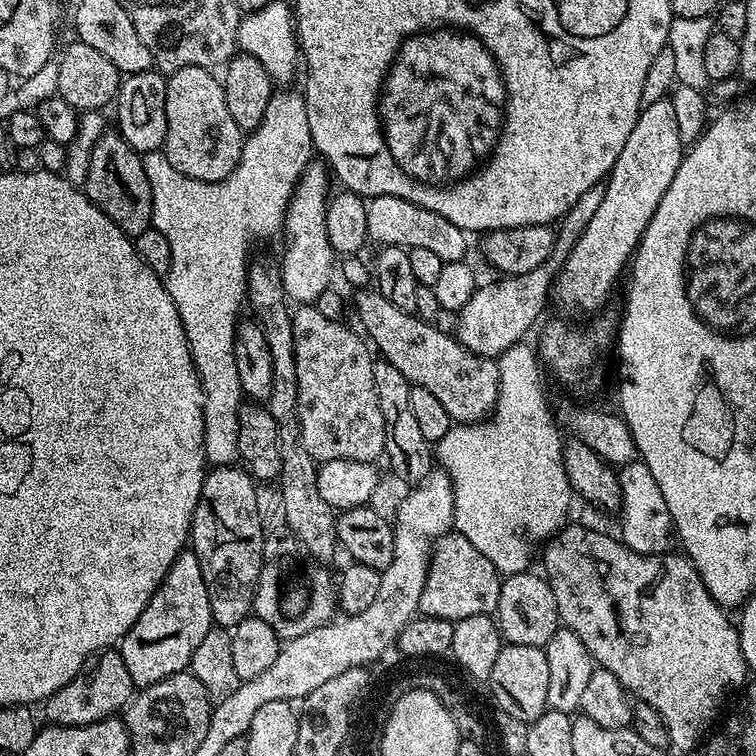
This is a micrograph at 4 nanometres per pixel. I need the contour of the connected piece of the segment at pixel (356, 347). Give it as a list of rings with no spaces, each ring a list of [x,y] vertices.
[[[316,306],[297,307],[292,325],[302,446],[318,462],[379,461],[384,456],[386,430],[384,415],[378,410],[378,394],[374,394],[374,356],[369,345],[359,331],[351,332],[344,322],[331,320]]]

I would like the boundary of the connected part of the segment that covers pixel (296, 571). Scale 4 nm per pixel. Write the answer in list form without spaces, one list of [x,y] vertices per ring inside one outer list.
[[[291,534],[269,535],[264,541],[264,561],[252,599],[252,612],[281,641],[310,634],[318,626],[329,623],[337,611],[336,584],[328,581],[327,567],[312,559],[311,554]]]

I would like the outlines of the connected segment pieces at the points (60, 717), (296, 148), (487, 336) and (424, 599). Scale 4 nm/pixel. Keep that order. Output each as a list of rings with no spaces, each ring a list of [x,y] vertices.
[[[105,650],[95,657],[94,663],[87,671],[66,682],[62,690],[50,694],[48,699],[43,701],[42,709],[44,708],[44,716],[48,719],[45,721],[49,725],[82,726],[123,713],[132,703],[133,695],[134,685],[130,678],[130,670],[126,670],[122,654],[118,650]]]
[[[292,90],[273,91],[262,124],[257,126],[255,132],[244,136],[240,161],[227,180],[213,184],[195,180],[174,170],[163,151],[143,153],[146,178],[152,191],[152,227],[162,230],[166,242],[170,242],[172,261],[166,287],[170,298],[174,298],[178,318],[182,318],[192,361],[200,375],[200,389],[204,392],[204,459],[212,466],[232,466],[238,460],[238,418],[245,395],[242,382],[238,382],[234,346],[236,325],[242,316],[240,307],[245,307],[248,291],[248,251],[259,240],[281,235],[292,192],[314,156],[310,121],[306,119],[306,102],[299,91],[288,91]]]
[[[598,183],[590,186],[590,190],[586,190],[586,194],[582,194],[582,198],[574,202],[574,206],[570,206],[555,231],[556,241],[552,247],[551,262],[530,270],[530,274],[500,278],[497,284],[481,283],[477,287],[470,302],[466,302],[466,306],[462,306],[459,311],[455,337],[460,344],[479,356],[498,358],[510,346],[521,343],[532,327],[537,327],[536,319],[543,314],[544,307],[547,309],[550,304],[557,266],[563,264],[568,257],[568,251],[575,246],[578,238],[582,238],[586,226],[590,226],[590,218],[594,218],[598,206],[602,206],[602,198],[606,198],[606,190],[603,183]]]
[[[447,532],[432,545],[432,561],[428,564],[426,586],[420,598],[420,612],[425,616],[453,622],[495,613],[501,579],[501,573],[496,571],[486,554],[481,554],[459,532]]]

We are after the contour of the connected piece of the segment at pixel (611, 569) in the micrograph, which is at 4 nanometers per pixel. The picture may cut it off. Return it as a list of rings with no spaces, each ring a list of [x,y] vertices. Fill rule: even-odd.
[[[571,524],[561,528],[542,548],[545,568],[543,571],[546,573],[548,584],[554,590],[554,598],[558,601],[561,625],[570,629],[574,634],[578,634],[578,638],[582,638],[582,646],[586,646],[593,661],[599,667],[610,670],[610,674],[614,674],[614,678],[618,678],[618,682],[622,682],[625,692],[635,697],[639,703],[649,704],[654,706],[654,710],[658,710],[658,714],[666,722],[668,742],[673,749],[676,747],[680,752],[690,751],[700,739],[700,743],[705,739],[706,733],[709,731],[708,723],[715,718],[716,711],[724,704],[724,699],[736,687],[739,689],[749,679],[748,663],[745,662],[740,649],[740,634],[737,625],[733,621],[732,624],[728,621],[729,613],[721,608],[716,599],[706,590],[698,570],[689,562],[687,556],[683,554],[677,554],[677,556],[672,556],[673,554],[659,556],[638,554],[626,547],[624,541],[615,535],[612,535],[613,537],[607,536],[606,533],[599,532],[596,528],[583,528],[580,524]]]

